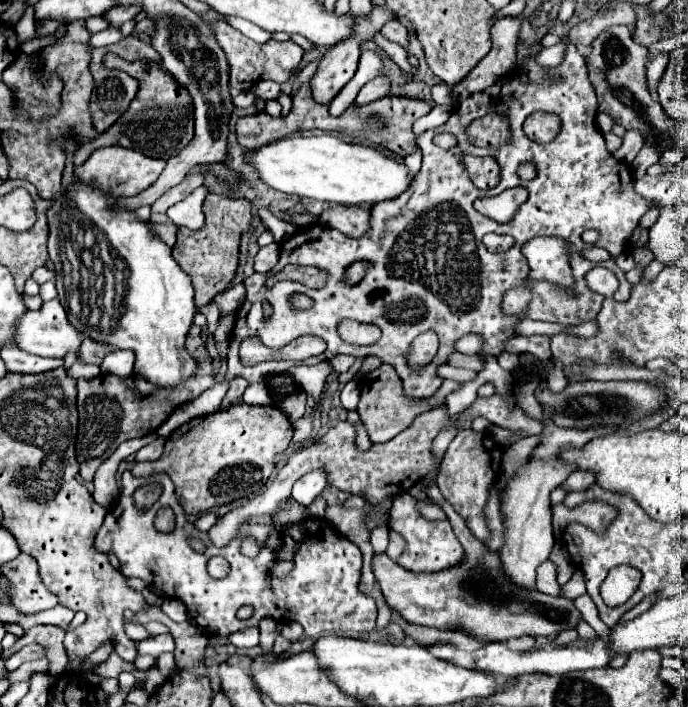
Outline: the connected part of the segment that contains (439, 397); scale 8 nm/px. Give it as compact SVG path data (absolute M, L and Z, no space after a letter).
M380 366L378 370L374 370L362 378L362 386L360 386L362 394L360 394L360 402L358 402L356 412L362 420L362 424L366 426L366 432L374 444L388 442L390 438L394 438L396 434L406 430L418 414L424 414L436 406L445 405L446 396L460 387L460 384L453 380L443 379L440 390L432 398L422 400L422 402L414 402L414 400L408 400L402 396L398 384L402 384L402 380L394 370L390 370L390 366Z

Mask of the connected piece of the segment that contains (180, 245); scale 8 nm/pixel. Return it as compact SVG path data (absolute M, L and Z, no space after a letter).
M208 194L206 198L206 208L204 208L204 214L206 214L206 222L200 230L192 232L188 228L178 228L178 242L172 250L172 256L174 260L178 262L178 266L190 276L192 280L192 286L194 286L194 302L196 306L206 306L218 292L222 292L234 278L236 274L236 268L238 268L238 246L240 246L240 236L242 232L250 230L250 220L252 220L252 204L248 200L230 200L230 198L224 198L220 194Z

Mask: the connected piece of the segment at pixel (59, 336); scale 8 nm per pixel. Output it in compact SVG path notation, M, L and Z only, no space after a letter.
M58 300L44 302L44 306L36 312L26 310L24 316L16 322L16 332L12 340L14 340L12 344L18 346L20 350L26 350L30 354L44 356L44 358L62 358L68 350L78 350L82 344L80 332L68 322L66 312L62 310L62 304Z

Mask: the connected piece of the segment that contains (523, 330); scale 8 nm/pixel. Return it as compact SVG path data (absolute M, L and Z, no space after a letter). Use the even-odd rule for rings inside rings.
M520 320L518 322L518 334L520 336L532 336L532 334L548 334L554 336L562 332L560 324L550 324L550 322L534 322L534 320Z

